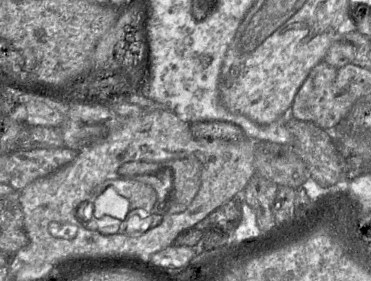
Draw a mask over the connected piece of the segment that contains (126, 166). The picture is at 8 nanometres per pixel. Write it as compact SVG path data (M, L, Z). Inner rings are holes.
M188 159L168 160L165 162L127 162L122 164L118 173L130 179L137 179L141 183L151 186L158 200L155 204L154 214L145 214L149 222L149 228L153 228L159 224L159 219L168 211L171 206L171 195L175 212L183 212L192 202L201 186L200 167L195 161ZM148 173L148 177L140 176Z

